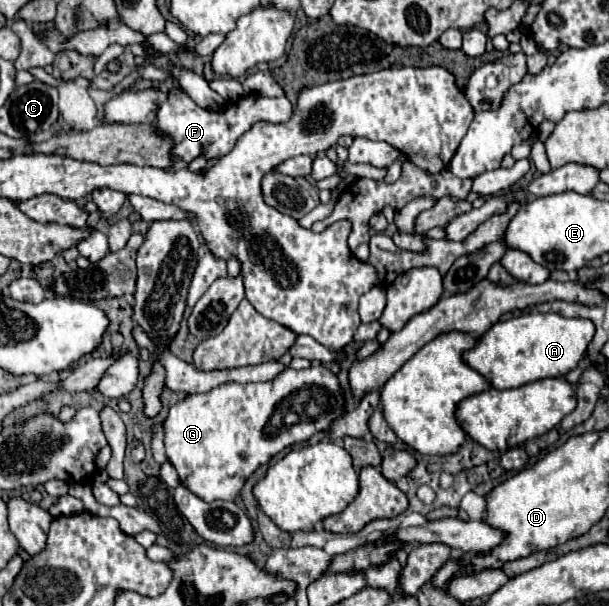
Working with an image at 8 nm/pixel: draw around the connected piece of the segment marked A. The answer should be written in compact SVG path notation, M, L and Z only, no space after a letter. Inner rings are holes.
M529 312L491 326L479 338L479 344L465 352L463 358L473 370L485 376L493 388L519 388L529 382L559 378L571 372L585 358L593 332L593 322L585 318L565 318L557 312Z

